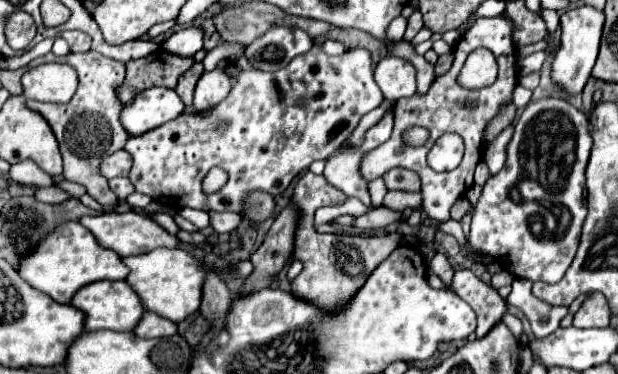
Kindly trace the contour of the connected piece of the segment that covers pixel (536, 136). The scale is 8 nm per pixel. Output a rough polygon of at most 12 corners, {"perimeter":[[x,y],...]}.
{"perimeter":[[527,104],[471,248],[555,284],[587,216],[587,116]]}

